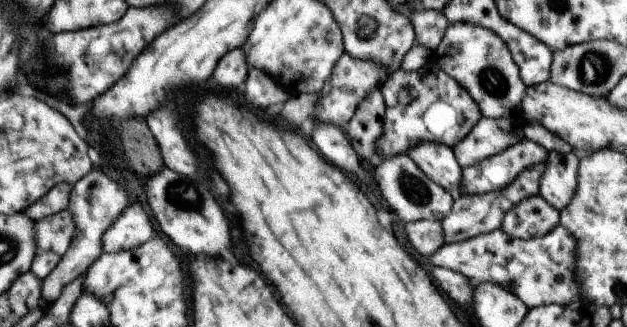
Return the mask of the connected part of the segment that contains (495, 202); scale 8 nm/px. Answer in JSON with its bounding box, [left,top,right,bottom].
[440,162,545,243]

